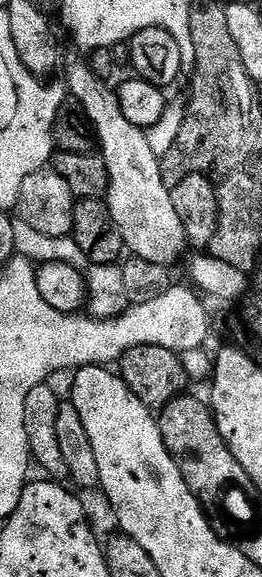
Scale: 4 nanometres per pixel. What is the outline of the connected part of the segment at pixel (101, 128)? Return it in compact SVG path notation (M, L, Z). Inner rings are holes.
M87 64L69 67L65 86L70 97L83 105L97 135L97 146L108 168L109 184L105 201L123 237L124 247L141 260L162 266L171 264L175 254L188 249L189 243L181 216L177 216L177 208L173 208L171 191L162 183L160 159L153 148L149 148L146 133L125 118L119 107L118 93L110 90L111 86L106 81L98 79Z

